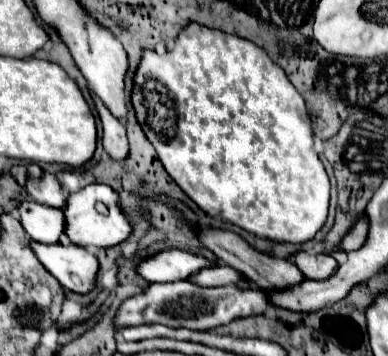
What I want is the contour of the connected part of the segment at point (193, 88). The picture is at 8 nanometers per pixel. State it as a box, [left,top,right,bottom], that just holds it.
[132,24,330,244]

